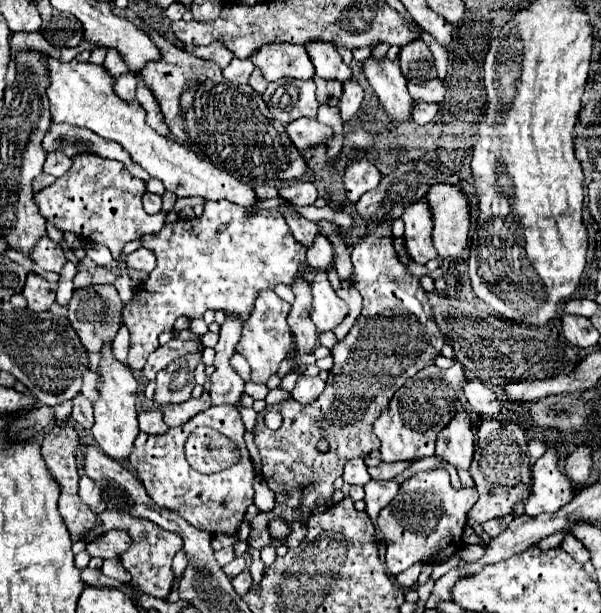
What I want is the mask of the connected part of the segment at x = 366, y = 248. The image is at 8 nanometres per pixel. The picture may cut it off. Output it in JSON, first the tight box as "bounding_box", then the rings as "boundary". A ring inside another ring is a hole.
{"bounding_box":[247,222,445,550],"boundary":[[[391,222],[379,224],[365,234],[351,250],[351,260],[353,278],[343,282],[343,288],[353,286],[359,290],[363,296],[363,312],[347,334],[347,340],[331,350],[335,364],[329,370],[323,394],[307,406],[297,404],[293,398],[287,398],[277,406],[267,406],[265,410],[279,410],[283,414],[283,426],[279,430],[269,430],[265,426],[265,412],[259,412],[257,418],[255,444],[263,462],[263,478],[275,492],[275,508],[271,512],[259,512],[253,518],[247,542],[257,550],[263,546],[285,544],[293,548],[301,544],[307,528],[301,524],[301,518],[311,516],[313,506],[327,504],[321,498],[333,494],[333,482],[343,474],[345,462],[367,456],[371,450],[379,448],[373,422],[389,406],[397,388],[421,368],[431,366],[445,344],[419,278],[409,274],[393,248]],[[321,438],[331,444],[327,454],[317,452],[317,442]],[[275,518],[281,518],[291,526],[289,536],[281,542],[275,542],[269,536],[269,522]]]}

